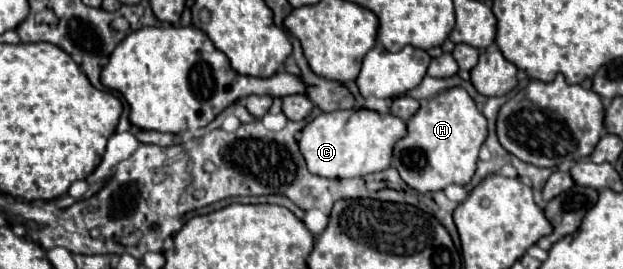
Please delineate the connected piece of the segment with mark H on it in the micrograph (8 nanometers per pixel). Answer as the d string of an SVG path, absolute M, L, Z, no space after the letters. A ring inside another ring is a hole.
M453 87L425 101L407 121L407 135L395 143L391 167L419 193L441 191L451 183L467 185L475 173L479 147L485 137L487 119L463 87Z

